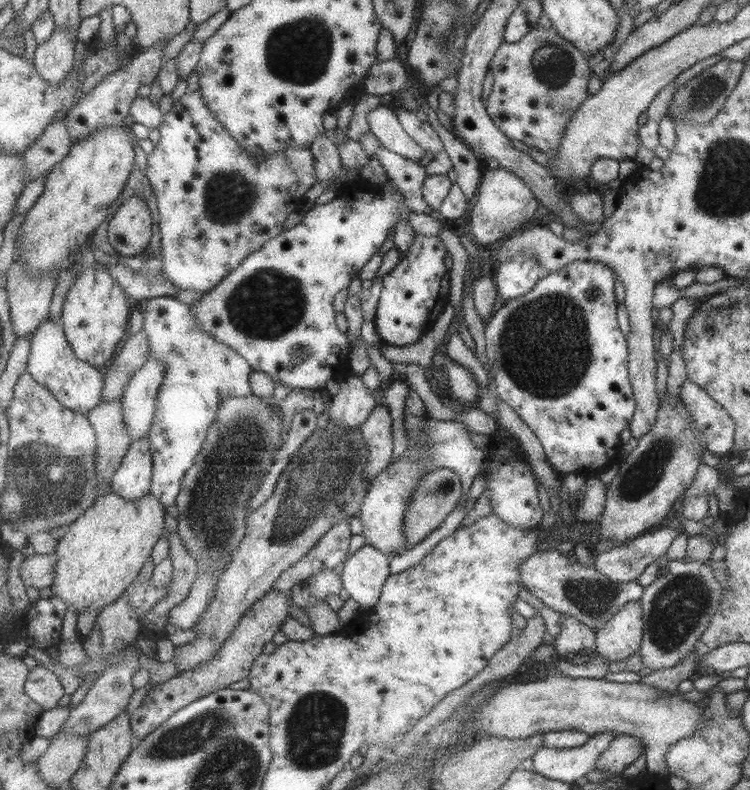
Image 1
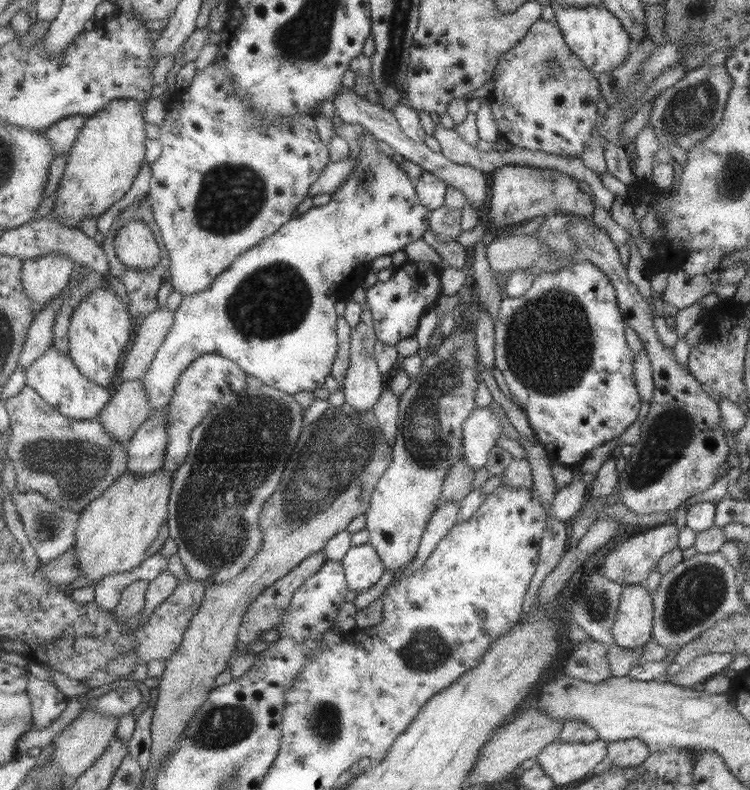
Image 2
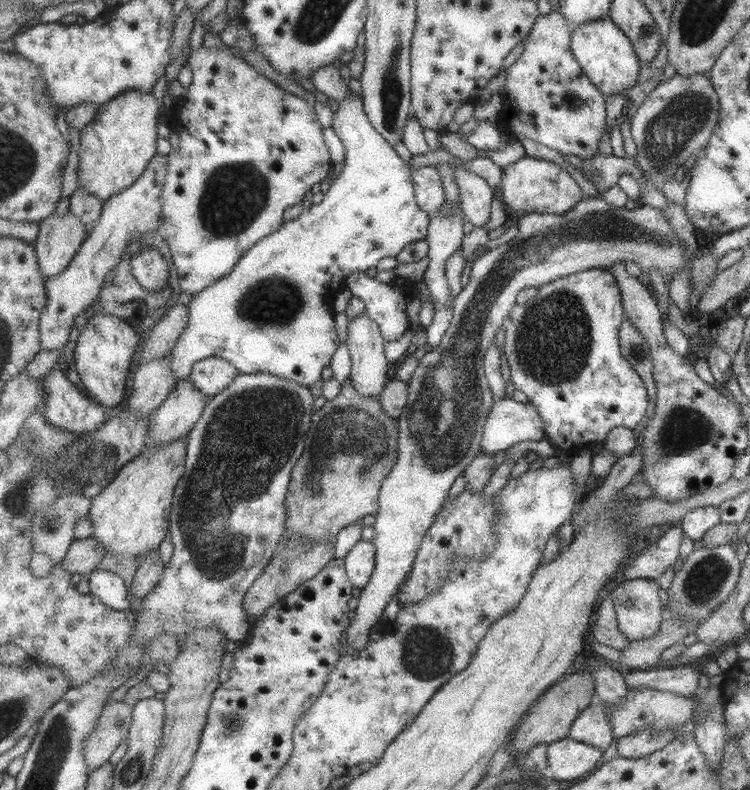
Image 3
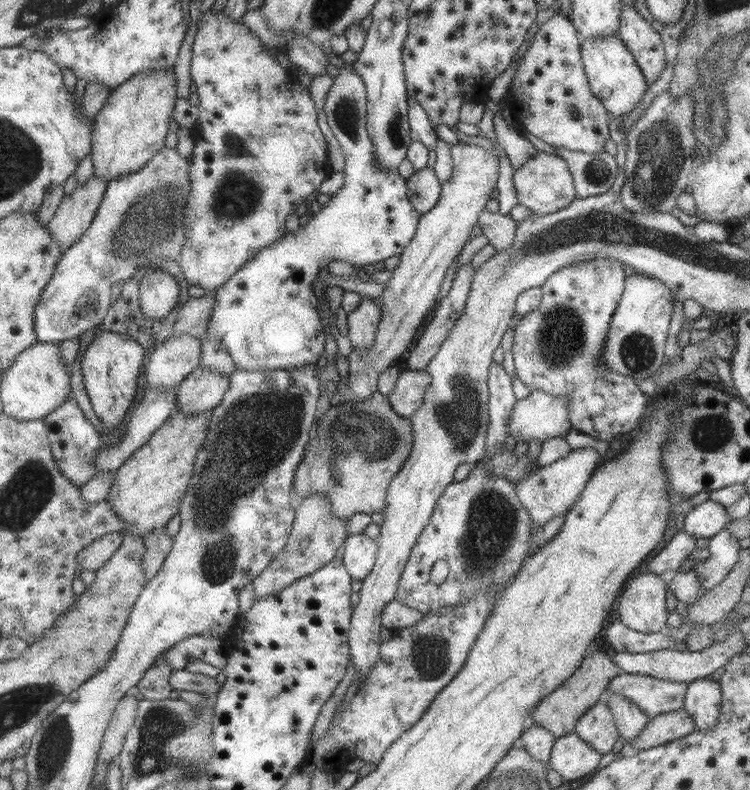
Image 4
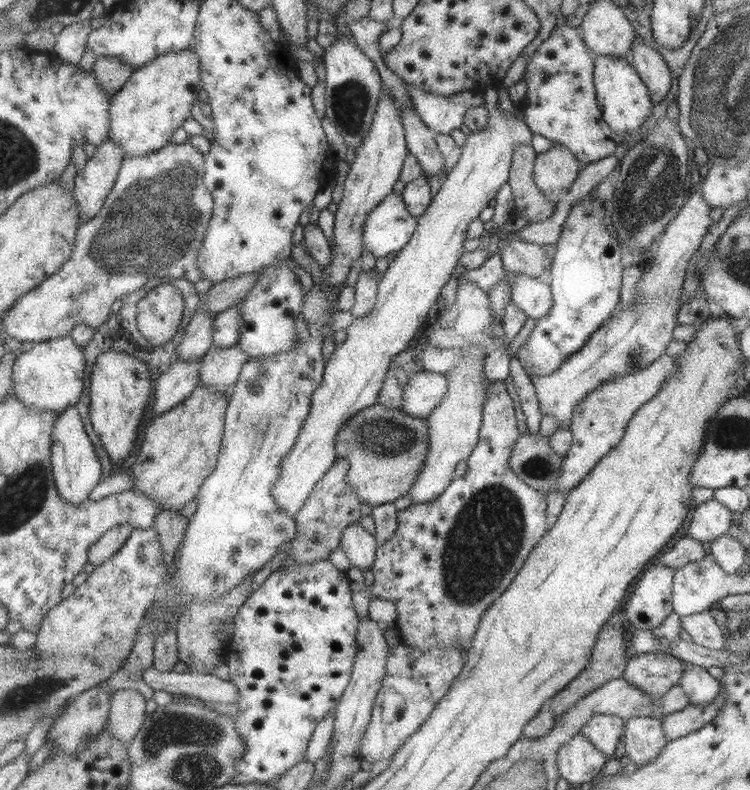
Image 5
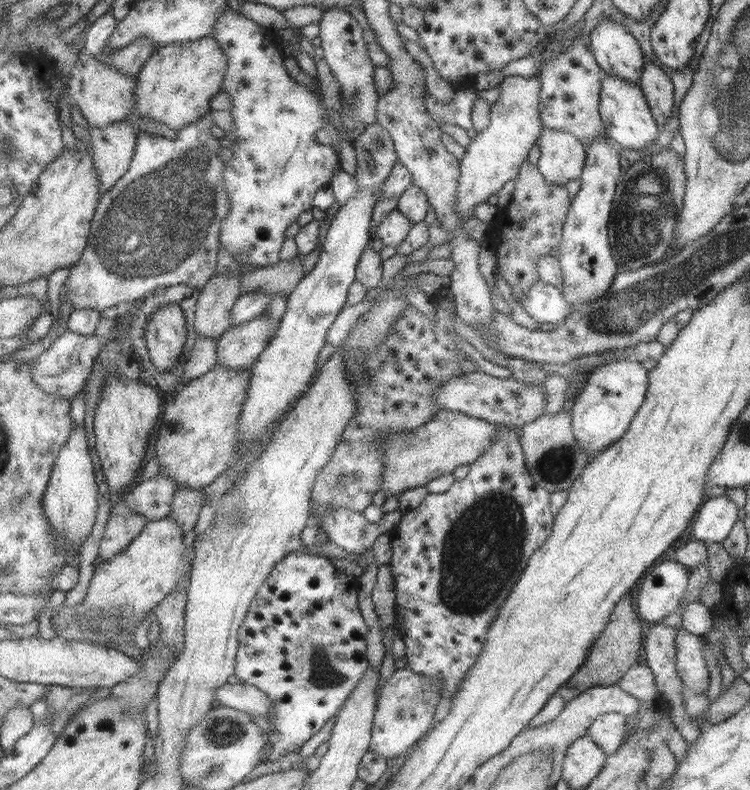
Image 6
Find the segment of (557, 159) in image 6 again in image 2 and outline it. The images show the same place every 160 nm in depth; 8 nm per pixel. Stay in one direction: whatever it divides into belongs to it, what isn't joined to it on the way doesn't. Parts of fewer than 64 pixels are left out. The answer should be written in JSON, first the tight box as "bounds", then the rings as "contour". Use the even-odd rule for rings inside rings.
{"bounds":[485,165,593,230],"contour":[[[505,165],[501,168],[498,168],[497,170],[493,171],[490,174],[491,179],[491,198],[490,202],[488,203],[488,208],[485,210],[485,218],[487,218],[487,227],[490,230],[495,230],[492,227],[503,228],[503,226],[509,226],[509,224],[522,224],[525,222],[525,220],[531,220],[531,218],[537,218],[537,216],[543,216],[543,214],[548,215],[554,215],[557,213],[563,213],[563,214],[573,214],[577,216],[585,216],[585,215],[591,215],[593,210],[593,202],[589,199],[585,193],[583,193],[578,186],[578,181],[574,181],[569,175],[566,175],[565,173],[561,173],[561,171],[558,171],[556,169],[551,168],[539,168],[539,167],[528,167],[528,166],[521,166],[521,165]]]}

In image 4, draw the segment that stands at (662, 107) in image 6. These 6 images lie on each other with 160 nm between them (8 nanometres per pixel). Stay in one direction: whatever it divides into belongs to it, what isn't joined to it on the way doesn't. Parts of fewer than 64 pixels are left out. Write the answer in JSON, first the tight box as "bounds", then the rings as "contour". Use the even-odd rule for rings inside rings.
{"bounds":[617,4,665,84],"contour":[[[622,4],[617,36],[633,56],[647,84],[653,84],[665,68],[664,46],[653,27],[632,6]]]}

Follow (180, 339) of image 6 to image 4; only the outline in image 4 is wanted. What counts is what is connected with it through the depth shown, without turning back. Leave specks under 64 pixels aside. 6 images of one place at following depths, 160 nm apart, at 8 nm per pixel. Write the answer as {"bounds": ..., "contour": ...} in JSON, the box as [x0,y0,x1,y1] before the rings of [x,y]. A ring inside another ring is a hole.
{"bounds":[140,266,181,321],"contour":[[[163,266],[146,270],[140,289],[141,309],[147,319],[163,321],[179,304],[181,286]]]}

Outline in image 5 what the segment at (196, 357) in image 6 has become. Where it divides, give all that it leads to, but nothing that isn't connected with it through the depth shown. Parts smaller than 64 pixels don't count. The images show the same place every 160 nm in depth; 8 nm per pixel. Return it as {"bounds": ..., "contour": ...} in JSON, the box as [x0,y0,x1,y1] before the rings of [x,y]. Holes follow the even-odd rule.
{"bounds":[152,361,201,419],"contour":[[[201,361],[174,362],[168,371],[160,374],[154,388],[154,406],[152,419],[155,416],[175,409],[185,402],[201,384]]]}

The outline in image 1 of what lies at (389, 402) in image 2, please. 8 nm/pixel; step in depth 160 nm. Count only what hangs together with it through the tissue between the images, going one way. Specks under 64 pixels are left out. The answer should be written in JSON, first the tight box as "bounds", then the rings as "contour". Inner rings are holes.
{"bounds":[362,403,395,480],"contour":[[[379,403],[362,426],[365,442],[369,448],[366,480],[373,480],[391,464],[395,450],[391,411],[387,405]]]}

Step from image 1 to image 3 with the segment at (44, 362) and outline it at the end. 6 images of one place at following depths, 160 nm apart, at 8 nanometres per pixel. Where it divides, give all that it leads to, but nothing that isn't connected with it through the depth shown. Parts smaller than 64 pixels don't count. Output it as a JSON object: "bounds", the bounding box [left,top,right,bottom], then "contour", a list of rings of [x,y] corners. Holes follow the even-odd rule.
{"bounds":[43,366,111,434],"contour":[[[55,366],[53,372],[45,376],[45,392],[47,392],[46,403],[43,406],[43,413],[46,416],[46,422],[50,422],[59,430],[83,434],[84,432],[94,432],[107,421],[111,415],[96,398],[92,395],[85,394],[81,388],[71,383],[65,373],[59,366]]]}

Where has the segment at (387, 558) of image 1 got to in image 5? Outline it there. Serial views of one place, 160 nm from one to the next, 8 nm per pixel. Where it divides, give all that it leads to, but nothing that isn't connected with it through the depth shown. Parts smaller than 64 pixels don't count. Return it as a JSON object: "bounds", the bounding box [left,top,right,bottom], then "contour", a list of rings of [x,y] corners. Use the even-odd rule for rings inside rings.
{"bounds":[340,523,379,572],"contour":[[[353,523],[344,530],[340,548],[353,566],[365,572],[374,565],[379,544],[375,535],[367,532],[361,524]]]}

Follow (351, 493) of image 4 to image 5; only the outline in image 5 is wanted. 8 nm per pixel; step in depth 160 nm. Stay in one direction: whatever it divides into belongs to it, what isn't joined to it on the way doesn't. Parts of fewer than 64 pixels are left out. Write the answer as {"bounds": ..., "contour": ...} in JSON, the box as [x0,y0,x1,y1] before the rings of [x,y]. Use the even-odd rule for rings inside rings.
{"bounds":[337,402,431,506],"contour":[[[377,402],[344,426],[340,438],[337,438],[337,461],[349,460],[352,464],[348,484],[360,494],[363,504],[379,506],[410,494],[428,462],[431,438],[427,419],[411,416],[396,408],[387,408]]]}

